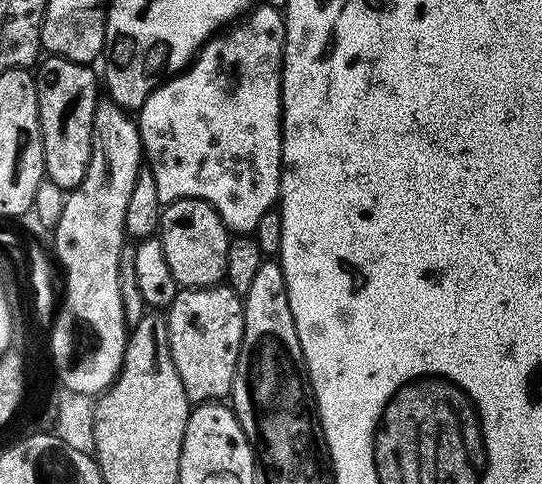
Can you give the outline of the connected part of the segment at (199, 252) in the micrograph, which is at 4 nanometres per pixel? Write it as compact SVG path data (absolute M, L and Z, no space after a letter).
M178 199L172 203L166 204L162 208L159 217L159 229L157 238L161 241L161 245L165 249L165 261L169 261L169 269L173 269L173 277L179 282L180 288L185 287L214 287L224 282L227 273L227 250L229 249L229 232L227 226L221 221L221 217L217 213L217 209L213 209L213 205L209 205L204 199Z

